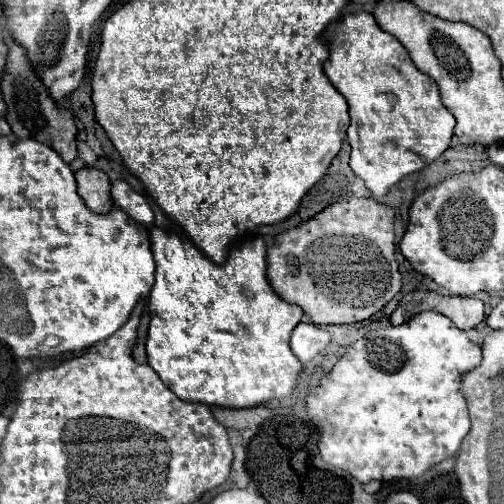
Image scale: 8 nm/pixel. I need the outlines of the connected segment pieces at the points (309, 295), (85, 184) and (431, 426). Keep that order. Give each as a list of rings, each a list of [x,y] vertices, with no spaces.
[[[349,197],[345,201],[339,201],[339,203],[333,203],[329,205],[327,209],[323,209],[319,215],[315,215],[313,219],[297,225],[295,229],[291,231],[285,231],[281,235],[277,235],[277,241],[275,245],[269,249],[267,253],[267,277],[269,277],[269,283],[271,287],[289,303],[295,303],[299,307],[305,309],[305,313],[309,315],[309,319],[315,323],[315,325],[343,325],[343,323],[357,323],[357,321],[365,321],[369,319],[371,315],[375,315],[377,311],[381,311],[401,289],[401,273],[399,273],[399,265],[397,265],[397,259],[395,259],[395,213],[391,207],[387,205],[381,205],[379,201],[371,199],[371,197]]]
[[[81,169],[75,173],[77,193],[83,203],[97,215],[105,215],[113,209],[113,199],[109,193],[109,177],[97,169]]]
[[[423,311],[423,313],[415,315],[411,321],[403,323],[403,325],[397,325],[397,327],[389,325],[389,327],[381,327],[381,329],[369,331],[363,339],[359,339],[355,345],[349,347],[349,351],[339,359],[339,363],[321,379],[319,387],[307,397],[307,413],[309,413],[311,421],[321,427],[319,453],[321,453],[323,461],[333,465],[333,467],[339,467],[339,469],[351,473],[357,481],[367,483],[371,479],[393,481],[393,479],[421,477],[433,465],[441,463],[447,457],[453,457],[457,453],[463,437],[469,433],[469,413],[467,413],[467,403],[463,399],[459,381],[461,381],[461,375],[465,375],[475,365],[479,365],[479,361],[481,361],[481,347],[477,343],[473,343],[467,337],[465,331],[457,329],[451,319],[447,319],[447,317],[443,317],[441,313],[435,313],[435,311]]]

